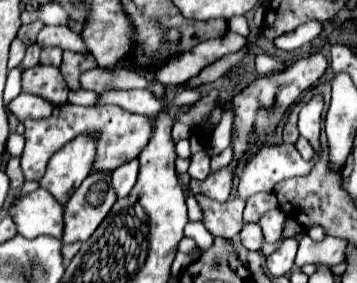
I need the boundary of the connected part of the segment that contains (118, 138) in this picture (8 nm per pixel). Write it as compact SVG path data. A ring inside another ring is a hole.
M63 104L63 106L55 108L49 118L25 120L23 124L25 124L27 142L25 142L25 152L21 156L21 168L23 168L27 180L35 180L35 178L41 180L49 158L81 134L87 134L95 140L97 152L95 152L93 170L97 170L97 172L113 172L115 168L123 166L125 162L135 160L151 136L151 120L147 116L131 114L119 106L97 108L97 106Z

